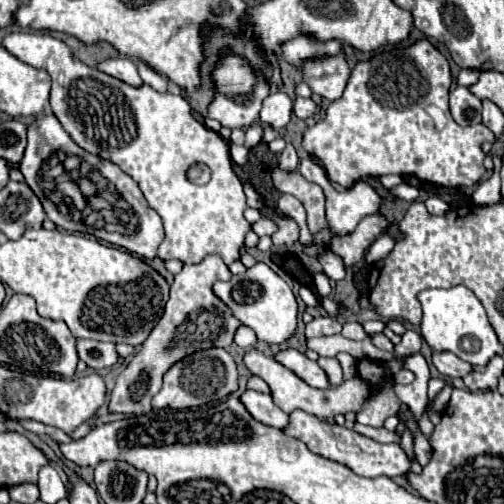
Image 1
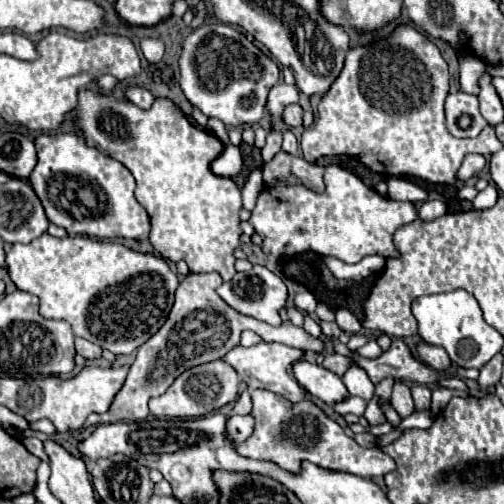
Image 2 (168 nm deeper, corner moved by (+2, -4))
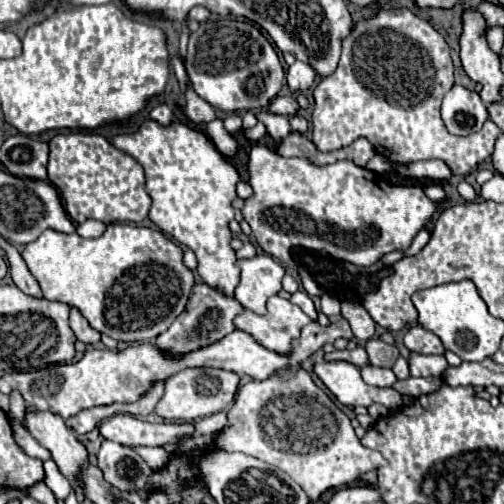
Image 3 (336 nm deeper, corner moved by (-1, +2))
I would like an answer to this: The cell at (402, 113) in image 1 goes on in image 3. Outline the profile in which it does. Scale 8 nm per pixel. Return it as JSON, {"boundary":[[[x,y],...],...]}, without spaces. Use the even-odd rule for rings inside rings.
{"boundary":[[[390,8],[378,10],[376,16],[360,20],[354,24],[350,36],[342,40],[342,58],[334,74],[324,76],[314,88],[314,114],[312,114],[312,142],[322,150],[338,150],[350,146],[356,138],[368,138],[378,154],[390,158],[400,158],[396,162],[416,162],[416,160],[444,160],[452,174],[466,176],[476,168],[484,158],[494,150],[494,142],[500,134],[500,128],[490,119],[486,120],[478,134],[470,136],[452,136],[442,118],[440,102],[444,94],[454,84],[454,66],[450,60],[450,48],[446,40],[422,18],[412,14],[408,8]]]}

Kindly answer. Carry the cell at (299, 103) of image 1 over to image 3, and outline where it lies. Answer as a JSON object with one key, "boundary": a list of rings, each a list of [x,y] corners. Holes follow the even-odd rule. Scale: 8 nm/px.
{"boundary":[[[276,96],[268,106],[270,114],[284,114],[284,116],[294,116],[298,114],[298,110],[300,106],[294,100],[294,96]]]}

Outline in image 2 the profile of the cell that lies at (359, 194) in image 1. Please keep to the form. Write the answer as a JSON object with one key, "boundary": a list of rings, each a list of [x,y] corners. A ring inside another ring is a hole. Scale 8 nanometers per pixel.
{"boundary":[[[341,166],[327,168],[327,190],[315,194],[303,186],[287,186],[283,182],[264,187],[251,212],[249,224],[263,238],[263,250],[273,256],[293,256],[301,252],[317,252],[335,256],[345,264],[355,264],[369,254],[397,256],[391,242],[393,232],[417,218],[411,202],[397,202],[379,196],[365,186],[353,172]]]}

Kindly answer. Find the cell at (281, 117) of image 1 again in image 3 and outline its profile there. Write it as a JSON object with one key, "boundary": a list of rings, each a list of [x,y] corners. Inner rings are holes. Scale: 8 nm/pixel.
{"boundary":[[[296,60],[288,68],[286,80],[288,80],[290,90],[294,90],[294,92],[306,92],[314,84],[314,80],[316,80],[316,70],[310,64]]]}

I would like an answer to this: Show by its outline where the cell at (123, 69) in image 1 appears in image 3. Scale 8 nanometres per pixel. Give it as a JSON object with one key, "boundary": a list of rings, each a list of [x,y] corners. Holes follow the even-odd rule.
{"boundary":[[[160,104],[160,106],[152,108],[150,118],[152,118],[152,120],[156,120],[158,124],[162,124],[162,126],[168,126],[168,124],[172,124],[172,122],[174,122],[174,114],[172,114],[172,110],[170,110],[166,104]]]}

